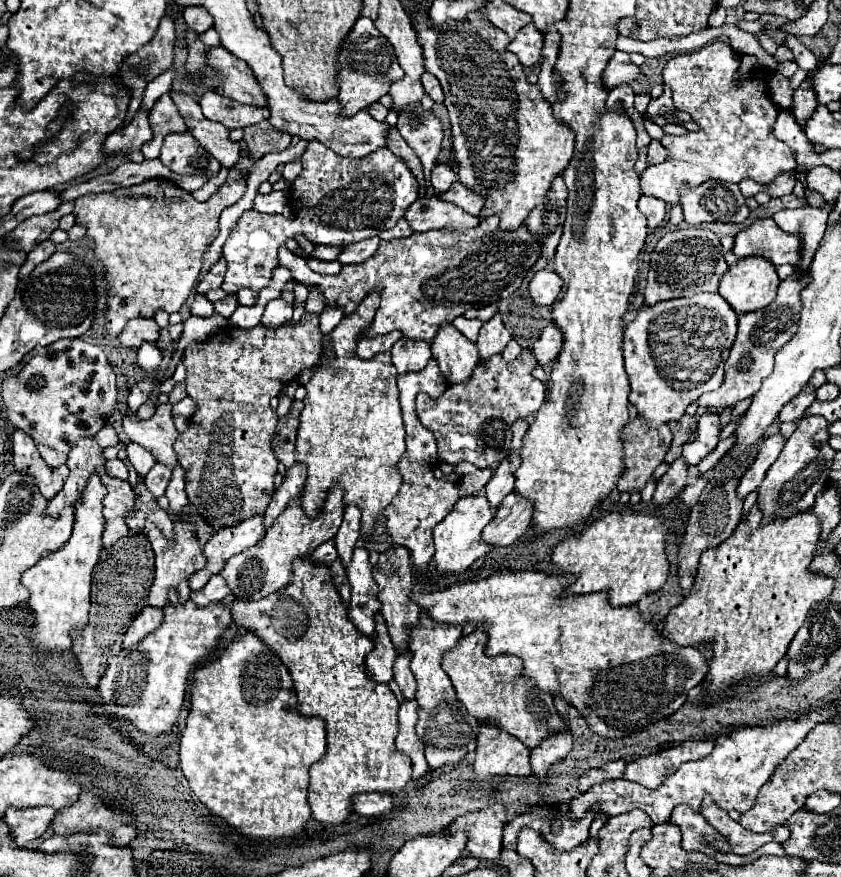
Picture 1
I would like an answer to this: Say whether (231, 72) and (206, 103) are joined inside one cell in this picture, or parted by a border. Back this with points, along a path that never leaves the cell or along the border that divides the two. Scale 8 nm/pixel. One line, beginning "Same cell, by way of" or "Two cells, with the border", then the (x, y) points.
Two cells, with the border (216, 90), (216, 92), (219, 92), (221, 95), (229, 97), (229, 99), (234, 99), (235, 101), (238, 101), (239, 103), (245, 105), (268, 107)

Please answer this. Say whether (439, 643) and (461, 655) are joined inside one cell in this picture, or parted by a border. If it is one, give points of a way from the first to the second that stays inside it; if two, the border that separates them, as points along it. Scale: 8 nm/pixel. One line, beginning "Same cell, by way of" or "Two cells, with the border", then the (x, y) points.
Two cells, with the border (462, 636), (459, 642), (456, 642), (441, 657), (441, 665), (449, 679), (451, 679), (457, 699), (480, 723)

